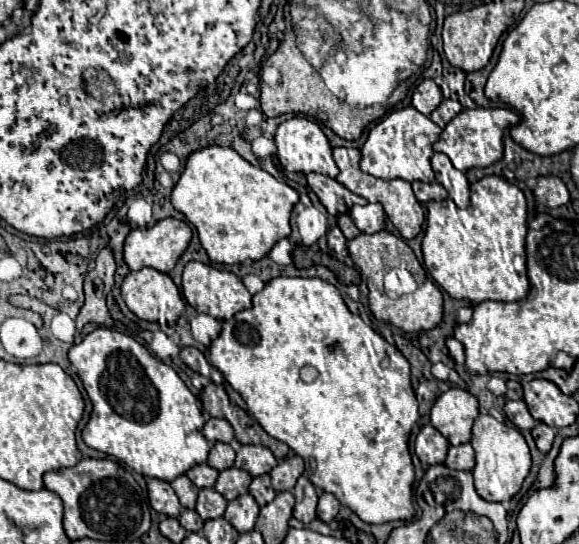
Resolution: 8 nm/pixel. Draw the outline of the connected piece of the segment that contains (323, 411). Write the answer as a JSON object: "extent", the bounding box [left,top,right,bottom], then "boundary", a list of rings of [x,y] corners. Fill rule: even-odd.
{"extent":[209,278,419,524],"boundary":[[[273,278],[259,294],[253,296],[251,308],[235,314],[229,322],[223,324],[219,338],[213,340],[209,348],[209,362],[223,374],[223,378],[231,384],[231,388],[241,394],[241,398],[247,402],[247,410],[255,416],[255,420],[263,426],[263,430],[269,436],[285,442],[297,456],[305,460],[305,476],[317,488],[331,492],[343,506],[349,506],[363,522],[369,522],[369,524],[411,520],[415,516],[415,508],[411,502],[415,472],[413,472],[412,457],[409,454],[409,434],[419,419],[419,405],[411,386],[409,362],[395,346],[391,346],[383,336],[379,336],[373,328],[369,328],[357,314],[349,312],[349,308],[345,306],[335,286],[331,286],[329,282],[321,278]],[[303,366],[311,366],[319,372],[319,376],[311,384],[305,384],[299,376]]]}

